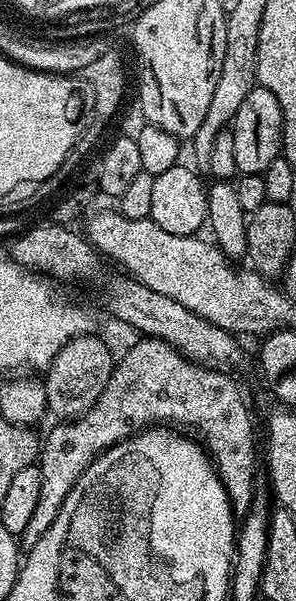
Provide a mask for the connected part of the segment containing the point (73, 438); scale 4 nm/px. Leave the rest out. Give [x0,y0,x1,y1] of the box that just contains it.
[19,337,259,547]

